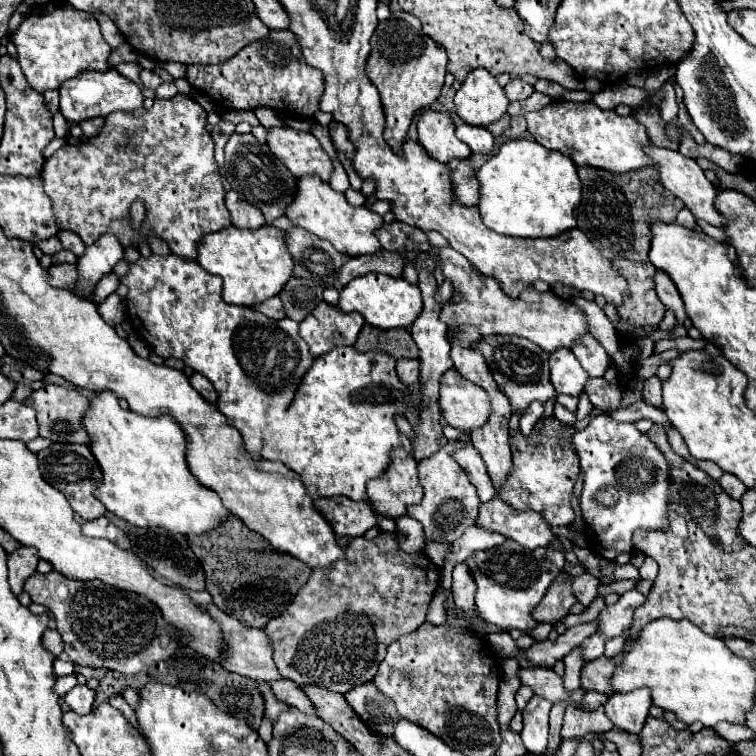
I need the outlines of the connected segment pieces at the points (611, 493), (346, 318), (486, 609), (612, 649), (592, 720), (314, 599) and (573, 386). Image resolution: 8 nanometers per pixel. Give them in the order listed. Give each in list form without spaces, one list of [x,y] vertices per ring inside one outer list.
[[[613,486],[602,488],[596,492],[596,500],[603,506],[614,506],[618,499],[619,493]]]
[[[320,302],[302,322],[300,336],[310,346],[312,356],[322,356],[336,346],[354,346],[364,326],[360,314],[346,314],[338,306]]]
[[[506,540],[500,546],[472,554],[466,564],[476,580],[476,612],[480,612],[480,618],[500,628],[530,630],[538,624],[532,620],[532,610],[544,598],[552,580],[562,572],[564,554],[550,548],[528,550],[512,540]]]
[[[624,632],[622,636],[614,637],[608,640],[605,644],[604,655],[607,658],[613,658],[618,655],[624,648],[625,639],[628,638],[628,632]]]
[[[569,705],[564,713],[564,724],[560,730],[560,736],[564,740],[568,738],[582,738],[590,732],[608,732],[614,724],[604,714],[604,708],[585,711]]]
[[[380,532],[376,538],[352,538],[344,548],[344,560],[332,564],[328,572],[312,572],[300,594],[286,608],[284,614],[272,618],[264,632],[272,636],[272,650],[276,668],[282,678],[294,680],[298,686],[314,684],[332,692],[348,692],[350,688],[370,682],[376,676],[378,664],[386,656],[386,648],[398,640],[398,636],[412,634],[416,626],[424,624],[428,604],[440,586],[440,570],[426,554],[404,554],[398,548],[396,536]]]
[[[558,348],[550,354],[550,380],[556,394],[580,396],[588,378],[590,376],[568,348]]]

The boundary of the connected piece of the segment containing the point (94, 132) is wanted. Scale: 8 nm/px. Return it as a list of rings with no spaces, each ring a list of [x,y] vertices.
[[[104,118],[84,120],[84,122],[80,122],[78,126],[82,128],[82,132],[84,132],[86,138],[92,138],[92,136],[98,136],[98,134],[100,134],[100,130],[102,130],[102,126],[104,126]]]

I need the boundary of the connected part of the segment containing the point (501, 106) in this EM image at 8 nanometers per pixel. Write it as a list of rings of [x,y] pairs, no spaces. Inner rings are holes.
[[[472,70],[454,96],[456,114],[472,126],[488,126],[508,110],[508,98],[496,78],[484,70]]]

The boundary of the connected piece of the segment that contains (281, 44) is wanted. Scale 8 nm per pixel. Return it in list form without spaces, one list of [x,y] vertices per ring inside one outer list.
[[[270,30],[270,36],[250,42],[222,64],[192,64],[186,68],[186,78],[192,88],[232,110],[256,110],[268,106],[280,114],[298,114],[312,120],[320,114],[318,100],[324,90],[324,76],[320,70],[308,68],[298,40],[290,30]]]

